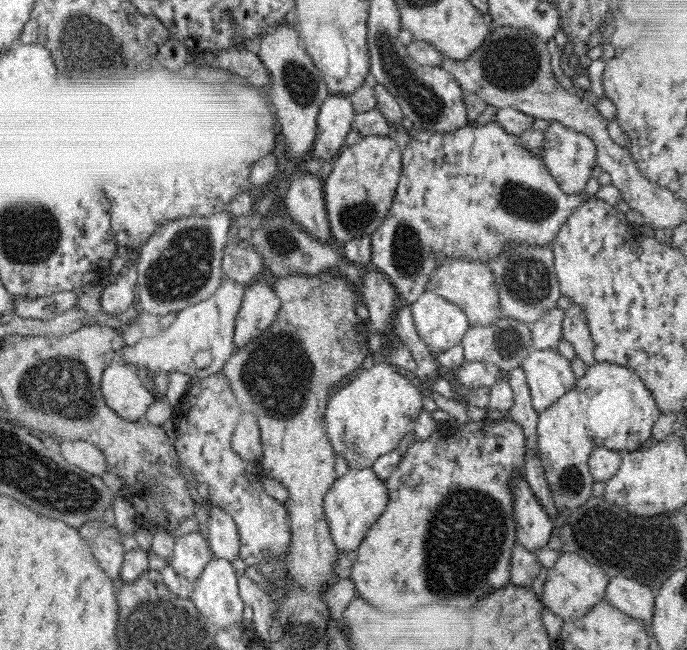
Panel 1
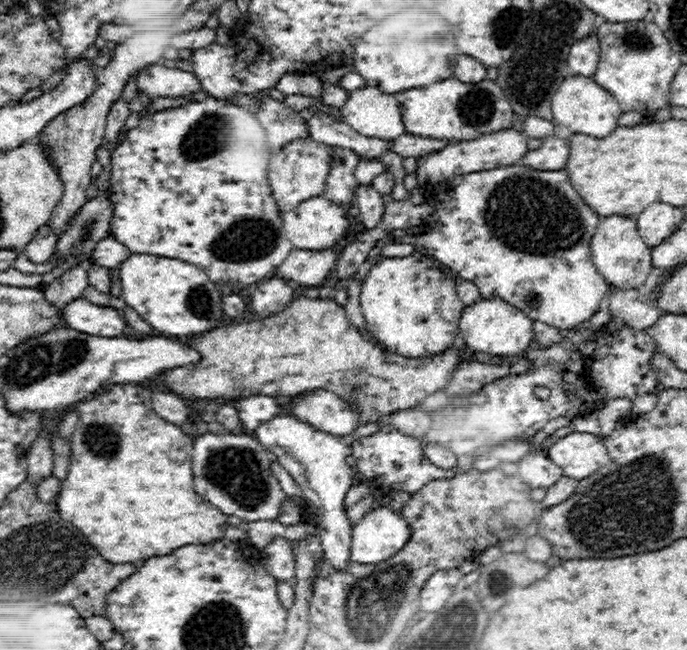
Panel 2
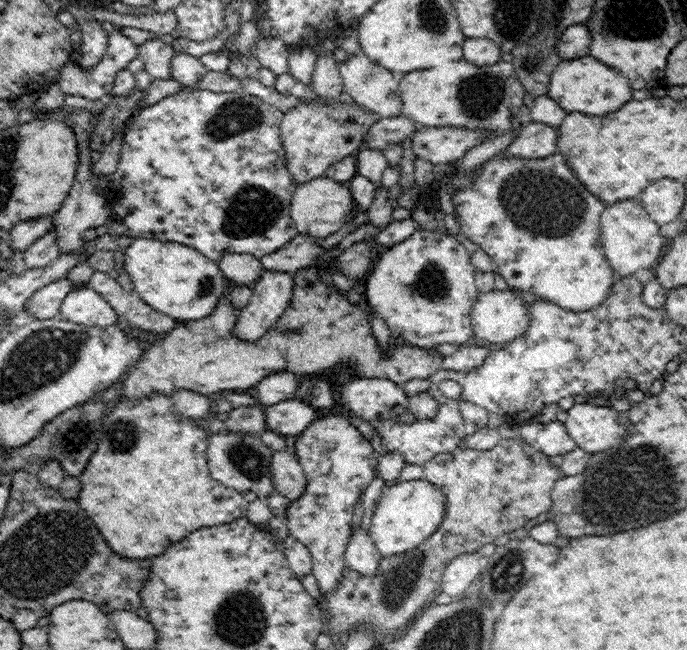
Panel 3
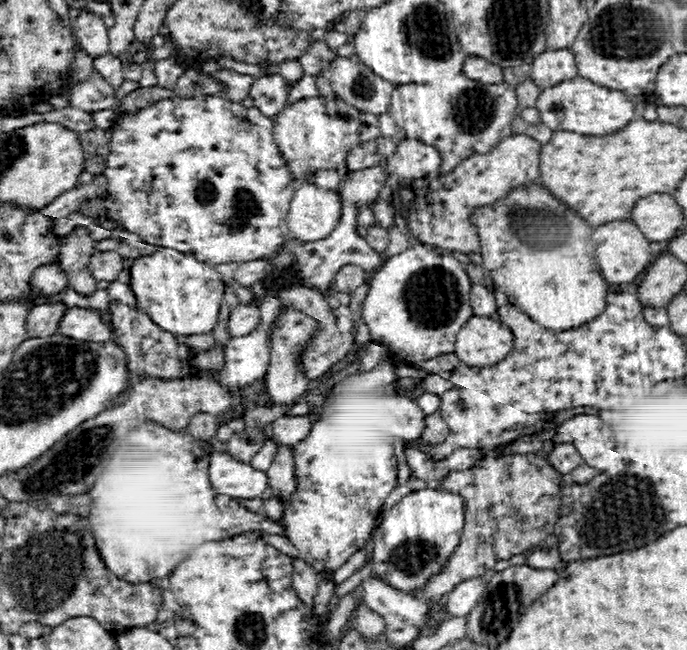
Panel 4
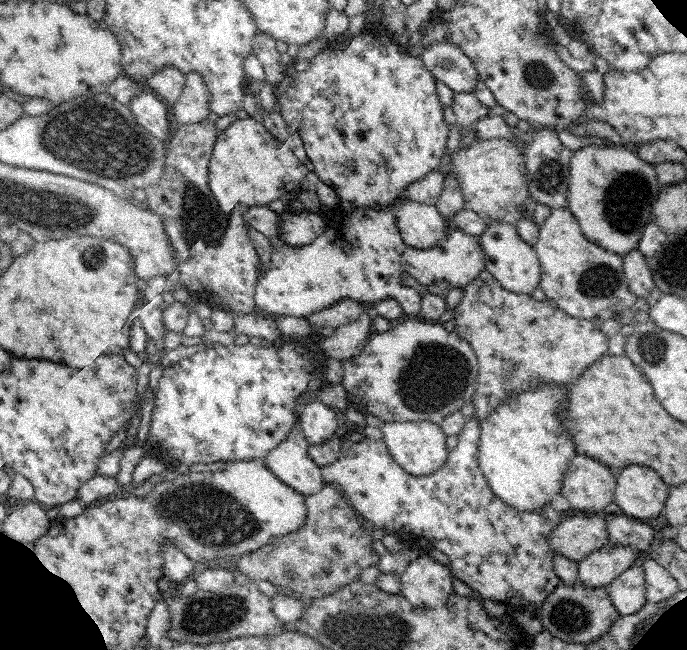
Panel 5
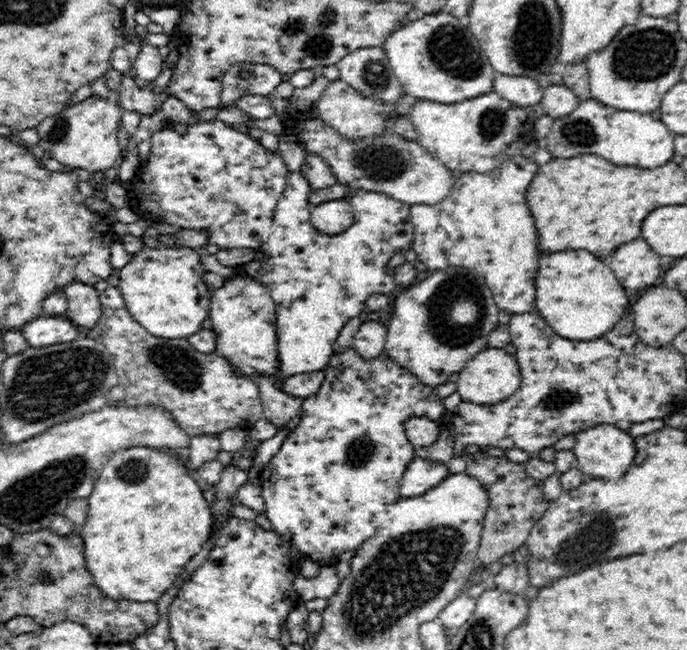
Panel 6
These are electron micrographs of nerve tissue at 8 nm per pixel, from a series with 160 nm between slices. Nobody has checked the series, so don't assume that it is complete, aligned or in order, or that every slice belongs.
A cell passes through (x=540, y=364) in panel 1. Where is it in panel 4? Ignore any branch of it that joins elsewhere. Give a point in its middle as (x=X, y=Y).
(x=351, y=81)

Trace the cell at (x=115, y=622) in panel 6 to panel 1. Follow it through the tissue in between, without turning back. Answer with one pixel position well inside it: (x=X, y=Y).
(x=98, y=42)

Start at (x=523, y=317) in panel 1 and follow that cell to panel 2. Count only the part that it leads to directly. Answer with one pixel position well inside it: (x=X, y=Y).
(x=283, y=126)

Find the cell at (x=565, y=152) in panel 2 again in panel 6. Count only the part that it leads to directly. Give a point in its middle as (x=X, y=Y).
(x=485, y=224)

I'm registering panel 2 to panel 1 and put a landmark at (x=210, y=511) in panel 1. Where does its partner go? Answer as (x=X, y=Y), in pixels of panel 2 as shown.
(x=496, y=460)

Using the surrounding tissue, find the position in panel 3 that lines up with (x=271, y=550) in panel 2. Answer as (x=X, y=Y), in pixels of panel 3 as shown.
(x=291, y=535)

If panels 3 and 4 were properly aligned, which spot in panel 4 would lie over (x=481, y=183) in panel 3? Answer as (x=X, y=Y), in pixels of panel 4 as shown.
(x=475, y=196)

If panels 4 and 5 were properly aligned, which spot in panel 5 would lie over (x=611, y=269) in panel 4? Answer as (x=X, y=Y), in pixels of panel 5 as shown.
(x=570, y=493)

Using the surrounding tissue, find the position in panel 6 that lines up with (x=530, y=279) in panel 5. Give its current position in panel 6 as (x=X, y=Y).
(x=445, y=173)

